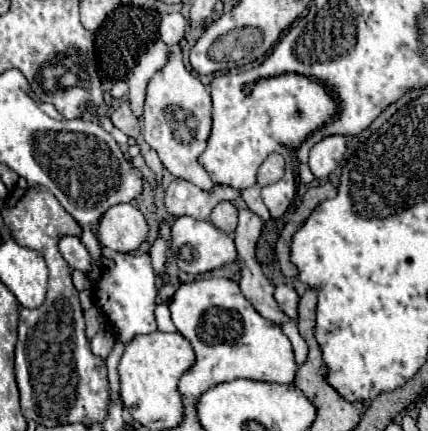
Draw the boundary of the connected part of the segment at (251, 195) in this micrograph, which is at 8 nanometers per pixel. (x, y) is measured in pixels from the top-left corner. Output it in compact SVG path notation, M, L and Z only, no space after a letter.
M255 186L255 188L245 188L245 190L241 190L241 198L245 200L247 208L253 210L255 214L259 214L263 220L269 220L269 218L271 218L267 206L263 204L263 200L261 200L261 196L259 196L259 188L257 188L257 186Z

